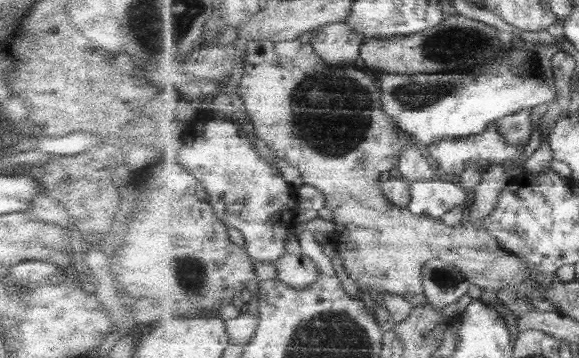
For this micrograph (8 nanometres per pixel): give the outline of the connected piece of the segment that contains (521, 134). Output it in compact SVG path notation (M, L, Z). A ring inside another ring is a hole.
M523 110L512 116L504 117L497 121L499 131L505 136L509 144L513 146L533 147L535 131L531 110Z

